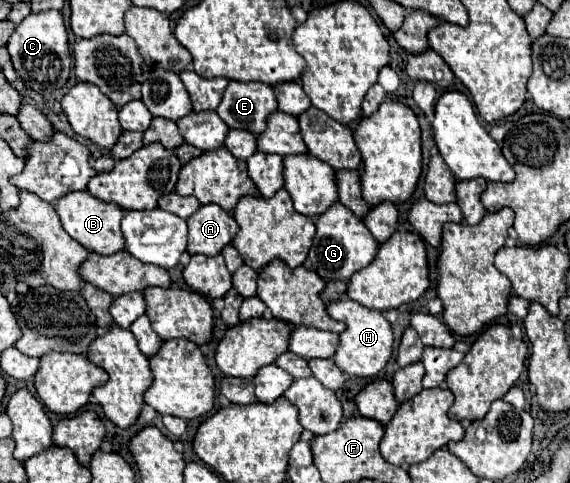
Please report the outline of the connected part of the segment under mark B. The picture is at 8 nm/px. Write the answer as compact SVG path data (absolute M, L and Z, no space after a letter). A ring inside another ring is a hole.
M86 190L84 192L70 192L68 196L62 196L56 202L56 212L62 220L64 230L78 240L86 250L94 250L98 254L114 254L124 250L124 238L120 232L120 218L124 210L116 206L114 202L102 202L98 198L92 198Z

